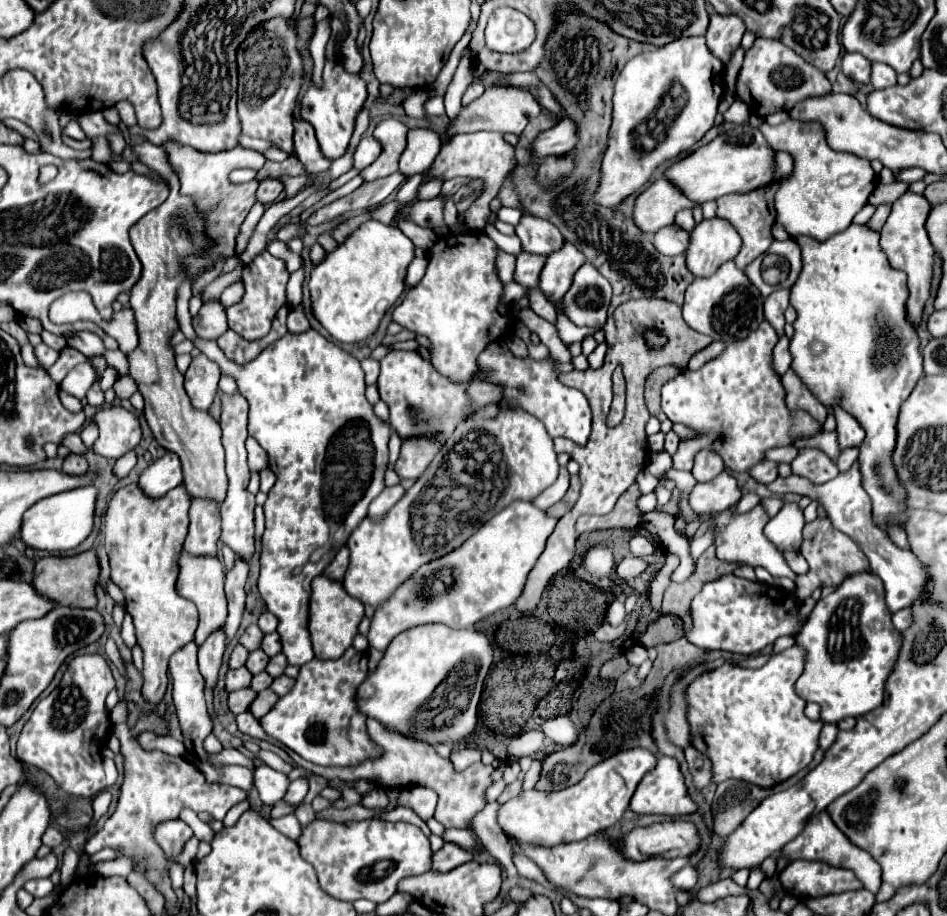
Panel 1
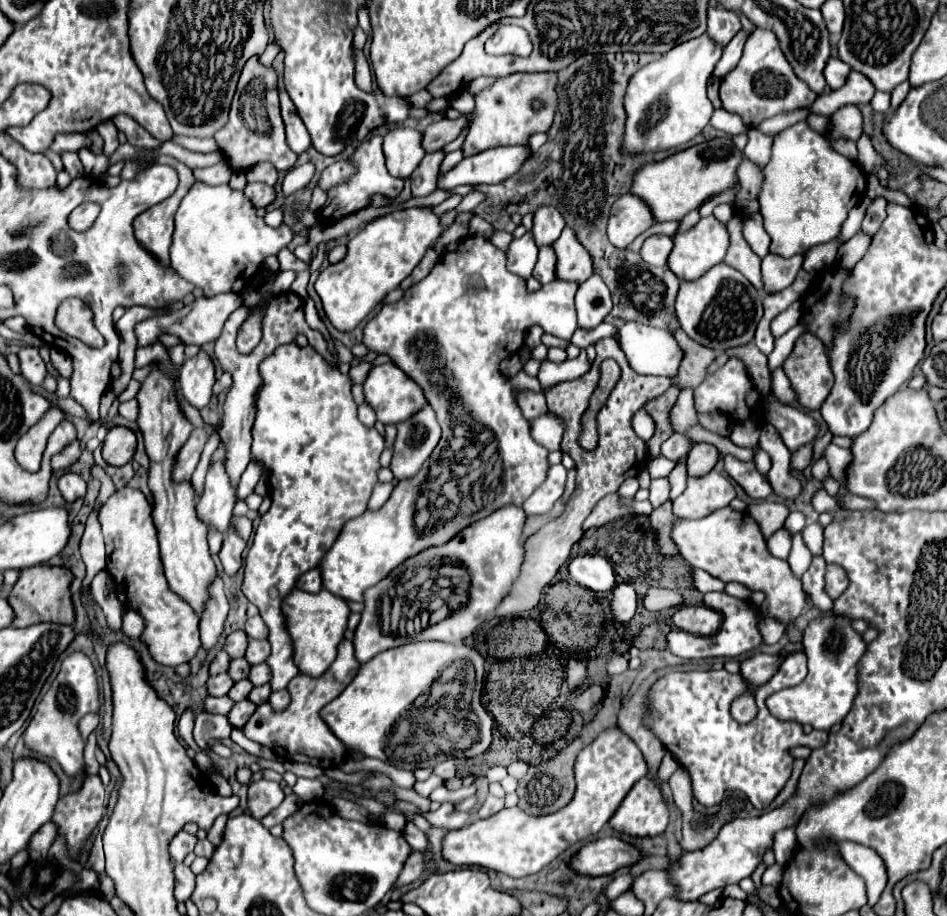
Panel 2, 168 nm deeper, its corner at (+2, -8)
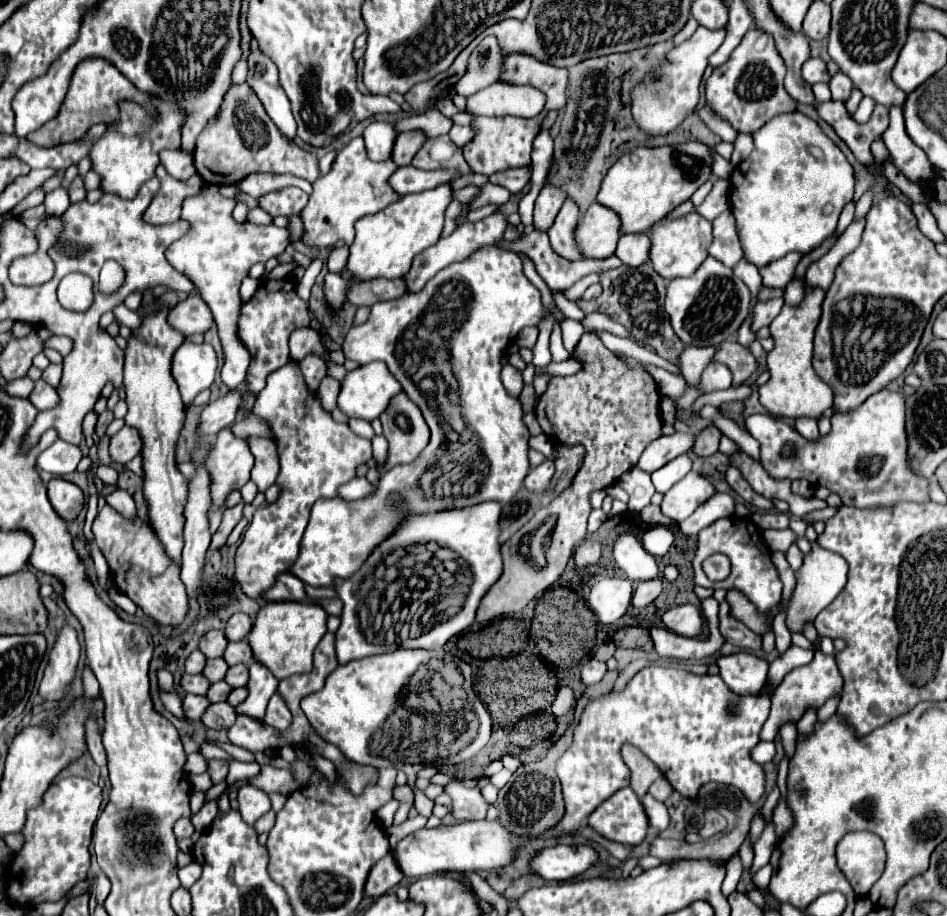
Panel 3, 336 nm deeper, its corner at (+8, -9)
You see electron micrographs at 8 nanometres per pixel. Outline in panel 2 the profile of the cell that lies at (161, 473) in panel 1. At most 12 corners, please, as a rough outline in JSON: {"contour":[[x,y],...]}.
{"contour":[[193,430],[175,456],[177,482],[191,480],[207,440],[205,430]]}

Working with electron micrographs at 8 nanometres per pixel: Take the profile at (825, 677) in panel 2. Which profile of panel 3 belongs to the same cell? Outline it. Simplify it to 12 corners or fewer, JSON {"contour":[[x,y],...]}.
{"contour":[[817,651],[771,697],[761,741],[841,693],[835,655]]}

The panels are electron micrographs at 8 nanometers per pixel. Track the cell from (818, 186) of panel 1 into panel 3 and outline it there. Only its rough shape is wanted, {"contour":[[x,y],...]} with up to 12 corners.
{"contour":[[803,113],[773,117],[731,173],[743,259],[835,233],[853,169]]}

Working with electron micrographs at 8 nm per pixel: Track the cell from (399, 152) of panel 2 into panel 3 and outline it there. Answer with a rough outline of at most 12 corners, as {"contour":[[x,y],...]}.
{"contour":[[373,121],[363,131],[369,159],[391,157],[391,123]]}

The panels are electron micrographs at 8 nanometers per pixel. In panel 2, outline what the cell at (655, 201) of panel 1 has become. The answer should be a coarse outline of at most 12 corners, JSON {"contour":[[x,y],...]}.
{"contour":[[625,194],[611,208],[607,236],[627,248],[653,224],[651,208]]}

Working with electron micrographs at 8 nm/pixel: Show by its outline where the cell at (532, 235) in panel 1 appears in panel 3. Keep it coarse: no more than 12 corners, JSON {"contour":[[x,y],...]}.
{"contour":[[545,185],[535,201],[535,229],[553,225],[565,193]]}

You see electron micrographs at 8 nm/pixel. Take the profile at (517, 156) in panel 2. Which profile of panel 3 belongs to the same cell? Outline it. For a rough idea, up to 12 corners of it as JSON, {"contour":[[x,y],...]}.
{"contour":[[409,165],[389,177],[399,197],[451,183],[447,169],[423,171]]}

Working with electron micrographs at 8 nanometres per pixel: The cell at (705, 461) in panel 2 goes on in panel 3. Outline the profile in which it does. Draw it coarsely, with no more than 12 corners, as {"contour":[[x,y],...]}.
{"contour":[[713,423],[699,433],[695,455],[713,455],[719,447],[719,431]]}

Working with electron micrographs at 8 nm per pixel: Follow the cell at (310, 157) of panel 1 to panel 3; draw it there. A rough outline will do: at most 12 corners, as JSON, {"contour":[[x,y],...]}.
{"contour":[[259,49],[247,55],[247,85],[289,139],[295,137],[275,63]]}

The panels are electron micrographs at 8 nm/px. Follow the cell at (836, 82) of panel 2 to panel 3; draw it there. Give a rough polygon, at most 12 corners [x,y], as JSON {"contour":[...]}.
{"contour":[[809,59],[801,67],[801,77],[813,85],[829,81],[827,65]]}

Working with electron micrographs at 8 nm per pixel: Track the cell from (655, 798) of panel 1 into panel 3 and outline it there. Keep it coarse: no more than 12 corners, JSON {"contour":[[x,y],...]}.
{"contour":[[631,787],[619,789],[589,825],[609,841],[639,845],[647,815]]}

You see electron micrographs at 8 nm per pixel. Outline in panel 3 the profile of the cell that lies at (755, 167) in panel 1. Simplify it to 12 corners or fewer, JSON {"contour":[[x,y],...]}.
{"contour":[[639,147],[597,203],[641,233],[711,177],[711,147]]}

